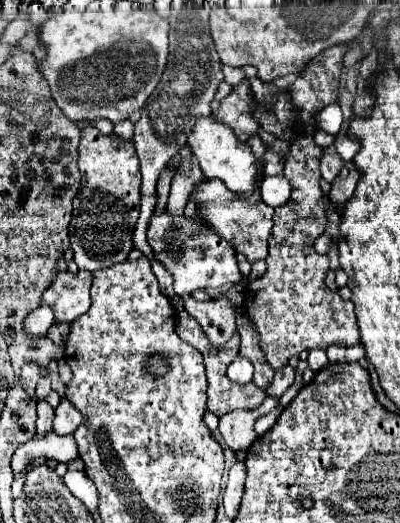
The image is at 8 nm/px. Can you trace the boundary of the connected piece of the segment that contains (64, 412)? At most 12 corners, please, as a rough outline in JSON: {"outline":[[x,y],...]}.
{"outline":[[63,396],[55,408],[53,432],[73,434],[79,410]]}

